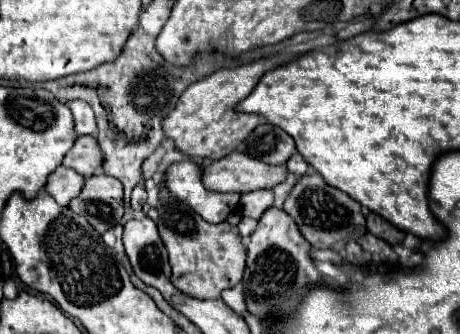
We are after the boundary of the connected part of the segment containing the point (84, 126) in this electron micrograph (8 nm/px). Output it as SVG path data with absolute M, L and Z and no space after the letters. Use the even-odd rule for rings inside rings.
M70 100L70 102L66 102L66 106L72 110L74 130L76 130L78 136L82 136L82 134L96 134L94 112L92 112L92 108L86 102L82 102L82 100Z

